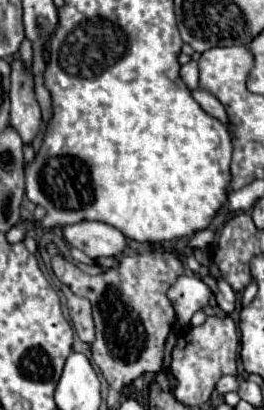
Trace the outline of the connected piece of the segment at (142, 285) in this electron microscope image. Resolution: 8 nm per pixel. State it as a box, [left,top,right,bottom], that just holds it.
[48,243,184,391]

